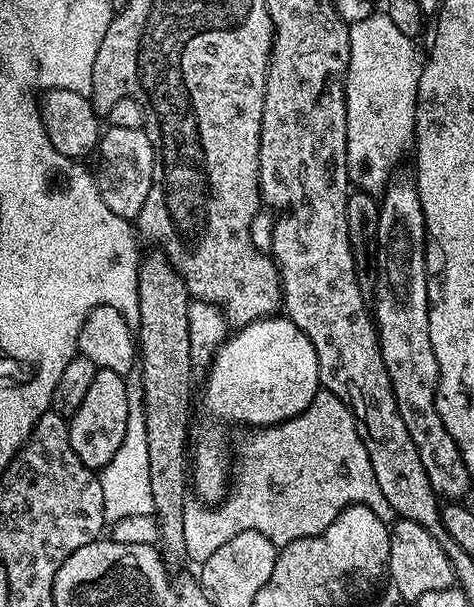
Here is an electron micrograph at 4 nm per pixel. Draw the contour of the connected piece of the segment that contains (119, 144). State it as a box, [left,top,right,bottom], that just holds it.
[95,125,154,221]

